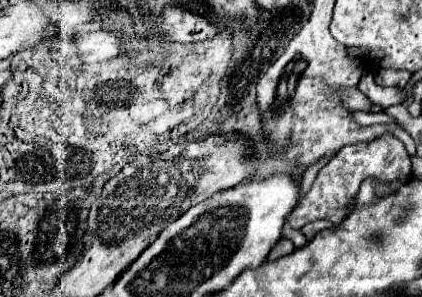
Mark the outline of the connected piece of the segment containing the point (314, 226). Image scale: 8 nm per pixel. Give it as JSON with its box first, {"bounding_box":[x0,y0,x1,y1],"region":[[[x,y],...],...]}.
{"bounding_box":[301,220,336,241],"region":[[[318,220],[315,222],[308,223],[304,227],[301,228],[301,232],[306,236],[308,241],[311,241],[319,231],[322,231],[324,229],[332,229],[333,227],[336,227],[335,224],[331,223],[327,220]]]}

